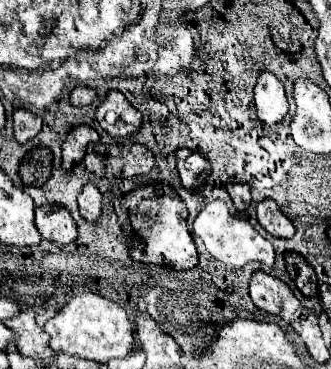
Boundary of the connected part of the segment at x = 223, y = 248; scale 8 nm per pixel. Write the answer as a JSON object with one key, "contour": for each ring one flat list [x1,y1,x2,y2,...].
{"contour":[[212,201,210,205,206,205,194,219,192,223,192,229,194,229,194,235,200,237,208,249,208,253,226,263,226,265,232,265,232,267,242,267,250,261,260,261,268,267,274,265,274,259,276,259,276,253,274,253,274,247,272,243,262,237,258,231,254,231,253,226,249,221,244,219,236,219,230,215,228,207,224,201]]}

